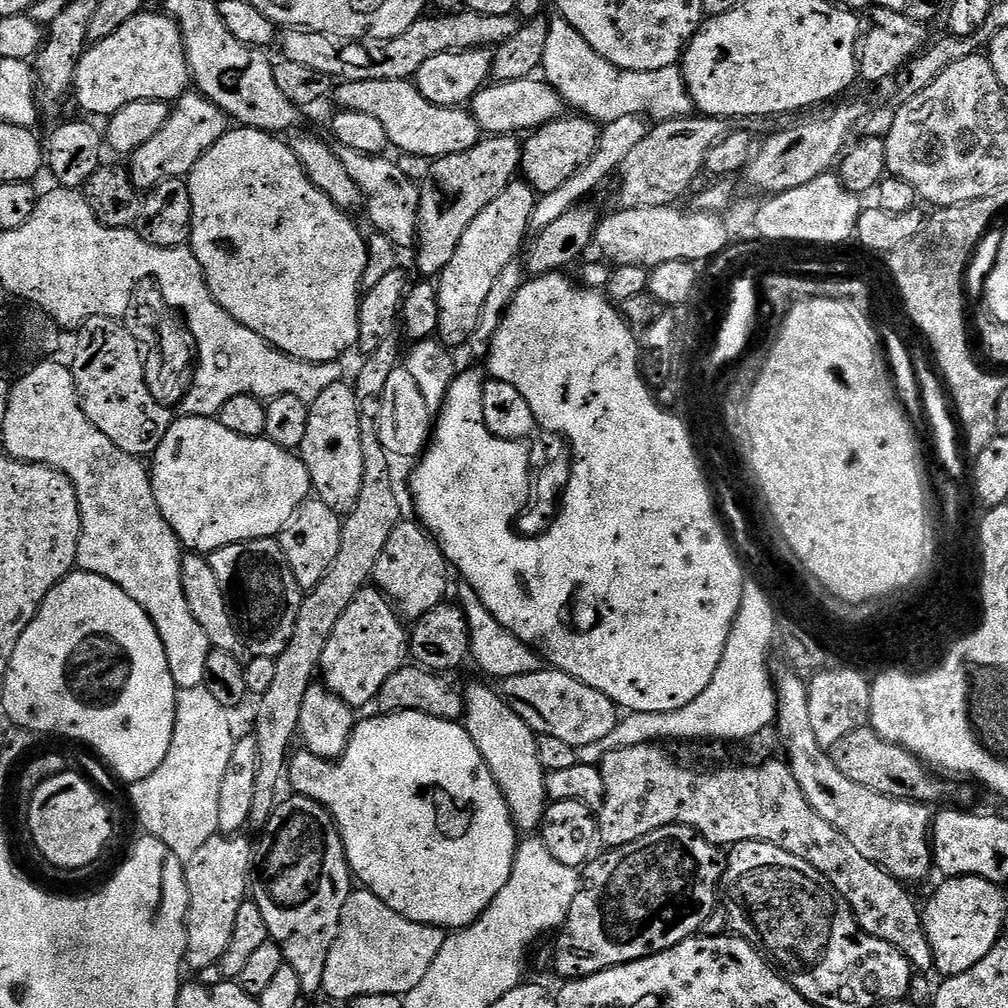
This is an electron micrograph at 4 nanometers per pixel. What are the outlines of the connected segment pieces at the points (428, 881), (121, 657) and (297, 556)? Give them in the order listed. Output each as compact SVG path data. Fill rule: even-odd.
M389 712L387 714L372 714L369 720L364 720L360 725L351 729L348 743L343 745L340 760L327 764L320 756L311 756L308 752L291 753L286 769L286 780L293 793L310 798L318 802L332 815L336 829L344 843L344 853L348 859L348 866L357 881L360 880L365 889L373 892L390 910L402 914L415 924L428 924L432 928L455 930L470 926L484 911L498 898L498 890L506 884L512 867L516 861L518 851L518 829L512 820L506 800L502 798L502 790L498 790L498 782L494 782L494 774L490 774L490 766L478 754L478 746L474 746L474 738L470 738L463 723L454 720L443 720L430 714L421 712Z
M73 570L46 594L40 609L36 611L36 617L28 623L22 638L18 638L18 646L8 663L8 673L2 682L2 688L4 688L4 712L12 719L11 723L15 727L33 734L57 732L60 736L69 736L72 740L81 740L82 743L89 744L116 771L117 778L125 780L125 785L131 786L142 778L150 778L150 774L154 774L154 770L162 766L172 745L178 689L170 674L170 662L166 662L166 646L162 646L162 638L158 638L158 630L154 630L154 622L150 622L146 610L142 610L142 606L138 606L138 602L134 602L130 594L114 586L114 582L93 572Z
M309 498L294 510L294 514L290 514L286 526L282 526L278 543L301 590L318 586L337 557L339 543L342 542L341 521L341 513L330 510L326 502Z

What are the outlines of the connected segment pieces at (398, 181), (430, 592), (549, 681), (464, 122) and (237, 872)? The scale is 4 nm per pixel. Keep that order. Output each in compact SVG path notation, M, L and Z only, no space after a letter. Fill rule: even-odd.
M335 145L338 162L342 162L346 174L358 185L361 197L368 200L368 220L389 240L400 248L411 249L418 240L418 213L420 211L420 188L387 155L358 154L350 146Z
M401 518L374 562L370 580L392 601L405 621L414 622L434 610L434 606L445 603L448 572L450 576L449 562L428 531L415 519Z
M541 666L534 674L518 674L515 678L501 680L498 691L510 710L514 710L533 732L558 738L574 749L598 742L610 734L618 719L616 703L606 698L602 690L594 690L594 686L586 686L586 682L578 682L578 678L551 666Z
M350 80L335 85L335 107L340 110L371 114L386 130L386 138L393 149L425 156L428 162L441 156L462 154L482 139L482 131L471 111L463 107L447 108L426 102L412 80Z
M217 834L210 838L184 864L184 877L188 891L188 919L186 921L186 946L183 963L193 973L202 966L219 964L234 921L238 918L238 906L250 892L250 873L254 867L254 844L244 834Z

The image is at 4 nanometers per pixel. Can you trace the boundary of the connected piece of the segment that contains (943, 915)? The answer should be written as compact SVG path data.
M953 876L940 883L944 884L938 885L936 893L929 898L928 905L923 905L922 915L926 938L934 954L935 971L940 971L941 977L947 978L970 970L978 962L982 962L986 954L990 954L996 941L1001 939L1003 932L1000 931L1004 928L1004 916L1000 913L1001 889L988 880L983 880L981 876Z

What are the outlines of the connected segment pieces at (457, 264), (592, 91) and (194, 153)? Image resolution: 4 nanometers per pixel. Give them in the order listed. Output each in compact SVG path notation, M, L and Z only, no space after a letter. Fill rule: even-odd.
M513 179L512 183L506 186L506 190L502 190L502 194L498 194L498 198L494 198L494 202L490 202L478 214L478 218L474 218L474 222L466 226L466 234L462 234L462 242L458 242L458 250L454 250L454 258L446 262L435 285L436 332L440 343L448 349L456 350L469 341L498 274L502 274L506 265L521 255L530 236L530 221L537 199L537 192L525 184L523 179Z
M552 16L548 20L541 73L569 107L574 106L575 111L582 111L589 119L603 125L635 115L659 122L693 113L694 105L684 84L683 71L677 65L654 71L622 70L602 58L564 16Z
M195 90L185 91L184 95L175 101L168 121L161 126L158 134L154 134L154 138L150 138L150 142L137 148L127 161L126 167L132 175L134 186L141 190L147 190L158 186L164 180L179 180L187 177L188 173L192 171L192 167L198 162L198 158L202 158L202 154L206 150L210 150L210 146L214 146L214 142L221 140L228 131L230 131L230 117L221 108Z

